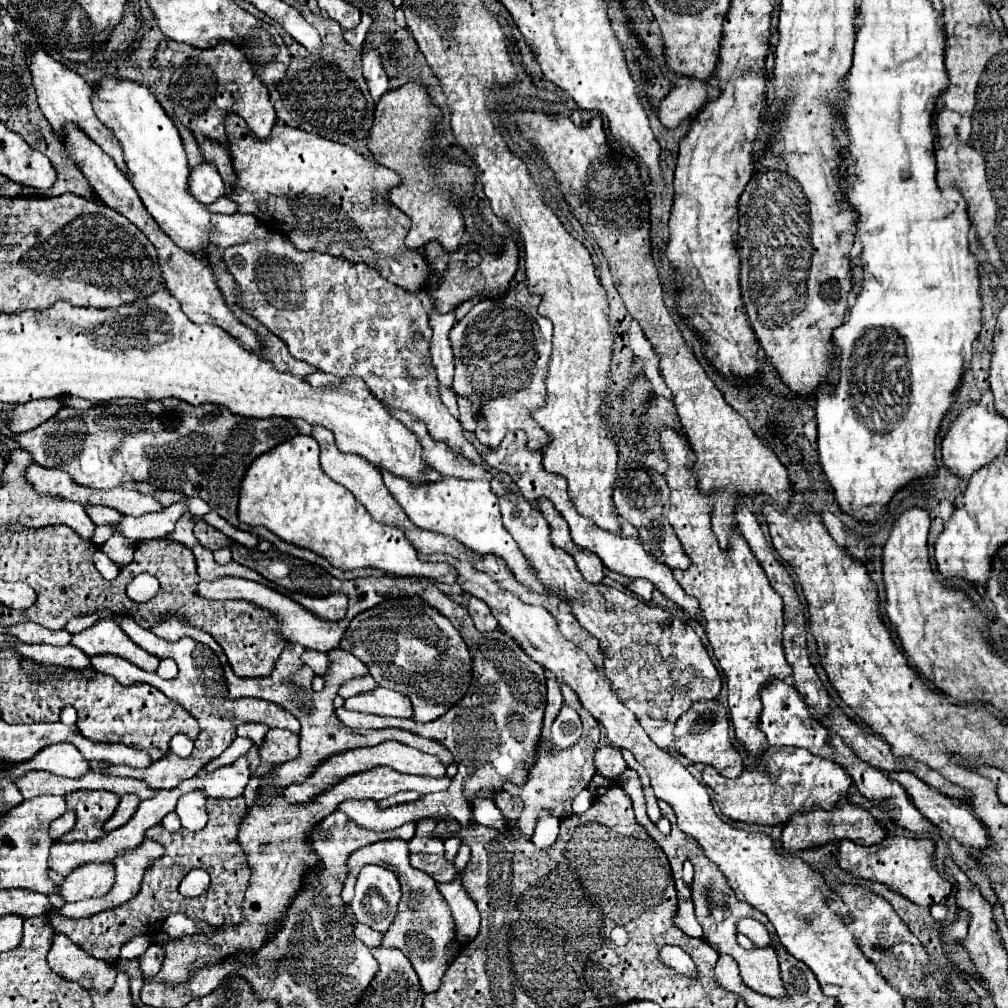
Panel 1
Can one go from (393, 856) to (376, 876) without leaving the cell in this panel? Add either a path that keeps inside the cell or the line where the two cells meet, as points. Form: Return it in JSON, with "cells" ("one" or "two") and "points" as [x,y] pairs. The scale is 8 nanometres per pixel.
{"cells":"two","points":[[362,867],[367,864],[387,867],[396,875],[401,885],[401,899],[397,906],[397,914],[389,929],[383,932]]}

